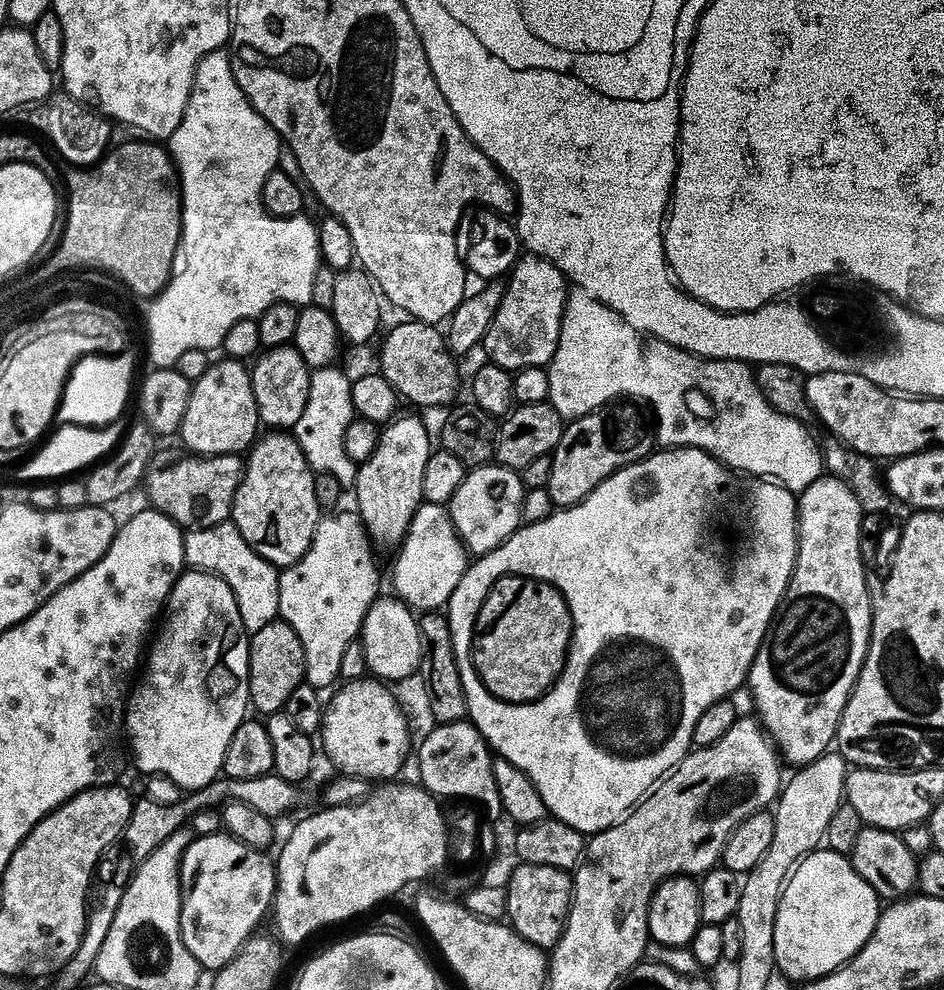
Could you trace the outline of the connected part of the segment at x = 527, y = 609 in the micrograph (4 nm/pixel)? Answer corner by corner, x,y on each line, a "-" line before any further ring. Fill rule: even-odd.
529,579
520,585
522,586
516,601
501,614
500,621
489,632
481,631
475,637
471,655
473,666
490,690
490,694
498,699
513,702
547,696
552,690
552,685
563,676
572,647
572,611
568,608
565,596
553,584
547,584
542,580

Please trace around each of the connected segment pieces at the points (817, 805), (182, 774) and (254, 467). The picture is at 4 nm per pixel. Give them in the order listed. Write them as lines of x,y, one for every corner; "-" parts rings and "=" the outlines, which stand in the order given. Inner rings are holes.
825,754
817,758
814,762
803,765
796,777
783,785
780,799
774,805
774,846
766,850
766,858
758,862
758,866
753,872
747,873
744,889
738,892
738,917
743,928
744,943
743,949
738,957
738,968
748,968
748,956
756,956
756,960
764,960
764,964
776,963
774,954
774,926
778,922
778,906
784,897
784,888
788,885
789,879
797,866
806,857
811,856
825,843
825,836
833,821
834,814
845,803
846,793
844,783
848,780
850,765
843,756
839,754
-
798,788
814,788
814,796
810,796
806,790
=
199,570
185,571
180,581
174,586
172,595
168,597
166,605
166,617
168,621
164,624
164,633
156,645
151,645
146,656
146,668
148,673
144,676
144,685
135,689
130,703
126,709
126,736
132,739
132,752
136,755
136,764
148,776
164,775
166,779
173,780
180,788
186,789
189,793
198,791
200,788
208,787
211,783
220,779
226,762
226,750
230,750
230,742
234,742
234,734
238,726
250,716
250,658
251,644
250,633
242,622
242,610
238,610
238,599
234,591
227,585
220,576
212,575
209,572
=
276,430
271,433
268,444
264,438
257,439
254,447
247,453
244,465
244,481
240,484
238,494
234,498
231,523
238,526
242,538
266,562
278,569
291,568
297,564
310,550
316,527
322,519
322,511
315,497
315,480
311,466
306,462
306,454
302,454
302,446
295,435

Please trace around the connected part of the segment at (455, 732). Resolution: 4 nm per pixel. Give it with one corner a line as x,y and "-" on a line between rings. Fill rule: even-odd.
470,722
441,724
434,734
419,745
420,780
433,796
448,800
469,800
477,804
479,815
485,820
505,819
502,798
498,794
498,782
494,782
494,753
484,736

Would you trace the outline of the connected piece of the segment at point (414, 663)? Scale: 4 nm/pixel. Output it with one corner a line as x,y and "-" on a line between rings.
399,598
384,599
377,599
366,614
362,643
369,673
381,682
395,682
421,671
426,649
417,613

